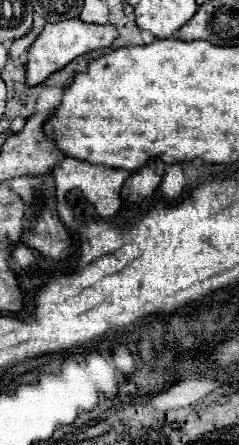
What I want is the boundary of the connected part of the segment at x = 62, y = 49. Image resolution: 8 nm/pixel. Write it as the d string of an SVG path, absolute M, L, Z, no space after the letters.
M79 18L65 20L59 24L45 24L43 32L31 44L29 54L27 54L27 64L25 64L27 86L41 84L45 78L49 78L53 72L65 68L71 60L75 60L81 54L87 54L87 52L99 50L99 48L109 48L113 40L115 40L115 30L111 28L111 24L105 24L105 26L87 24Z

